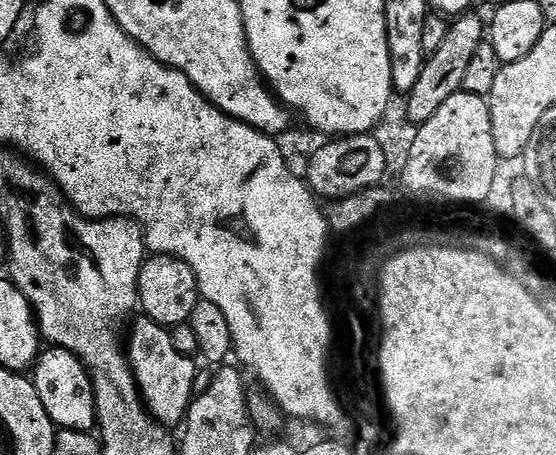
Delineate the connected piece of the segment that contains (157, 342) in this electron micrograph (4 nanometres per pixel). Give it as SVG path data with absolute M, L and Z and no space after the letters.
M140 318L134 324L131 325L130 335L126 340L126 351L128 360L132 363L132 373L136 376L136 384L140 387L140 395L143 396L148 411L152 413L152 418L159 424L183 425L197 391L197 361L191 356L183 356L175 348L172 333L164 325L147 318Z

